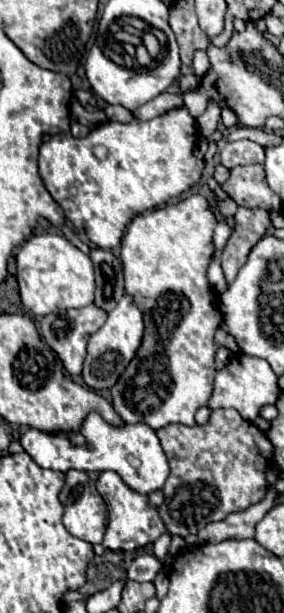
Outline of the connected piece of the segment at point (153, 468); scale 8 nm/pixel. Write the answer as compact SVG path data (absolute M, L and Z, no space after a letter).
M90 413L84 421L84 437L88 445L76 447L64 435L52 435L52 433L42 433L38 429L28 429L20 437L20 445L42 469L54 469L62 473L70 469L78 469L78 471L108 471L110 469L110 471L116 471L124 479L124 483L130 485L130 489L142 495L148 495L164 487L170 475L168 461L166 461L166 455L162 451L156 431L148 427L146 423L112 427L98 413Z

